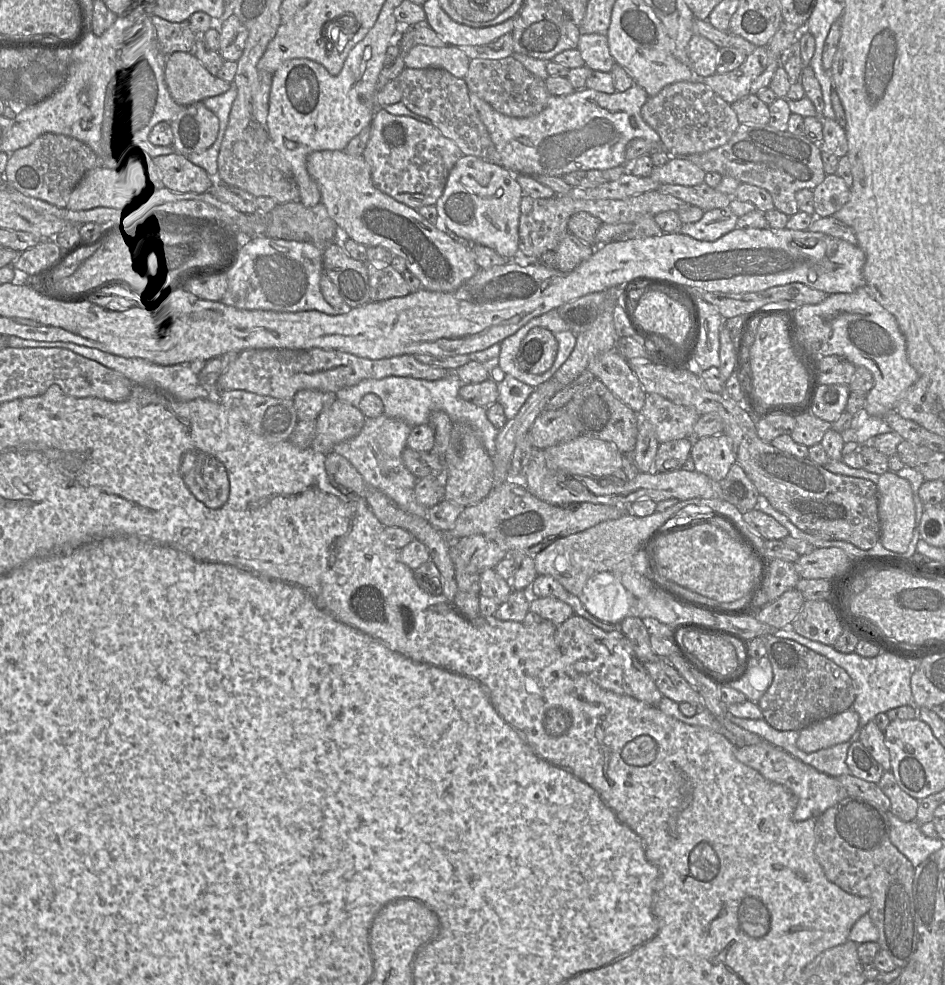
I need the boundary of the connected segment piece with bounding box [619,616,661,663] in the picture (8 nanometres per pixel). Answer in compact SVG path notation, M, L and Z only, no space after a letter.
M627 616L620 622L619 631L627 638L635 656L641 663L661 659L650 646L650 634L641 618Z

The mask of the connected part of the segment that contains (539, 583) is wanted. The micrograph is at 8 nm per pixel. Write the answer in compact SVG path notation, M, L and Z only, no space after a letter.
M537 575L530 586L530 595L532 598L555 597L570 605L574 615L584 617L596 626L596 618L586 610L580 599L550 575Z

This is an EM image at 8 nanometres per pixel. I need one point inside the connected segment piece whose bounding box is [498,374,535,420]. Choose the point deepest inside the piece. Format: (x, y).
(513, 393)

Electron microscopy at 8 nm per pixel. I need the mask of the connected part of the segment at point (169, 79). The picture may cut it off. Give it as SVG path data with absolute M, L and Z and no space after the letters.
M193 52L170 54L164 61L164 79L171 97L182 106L221 95L232 84L211 74Z

